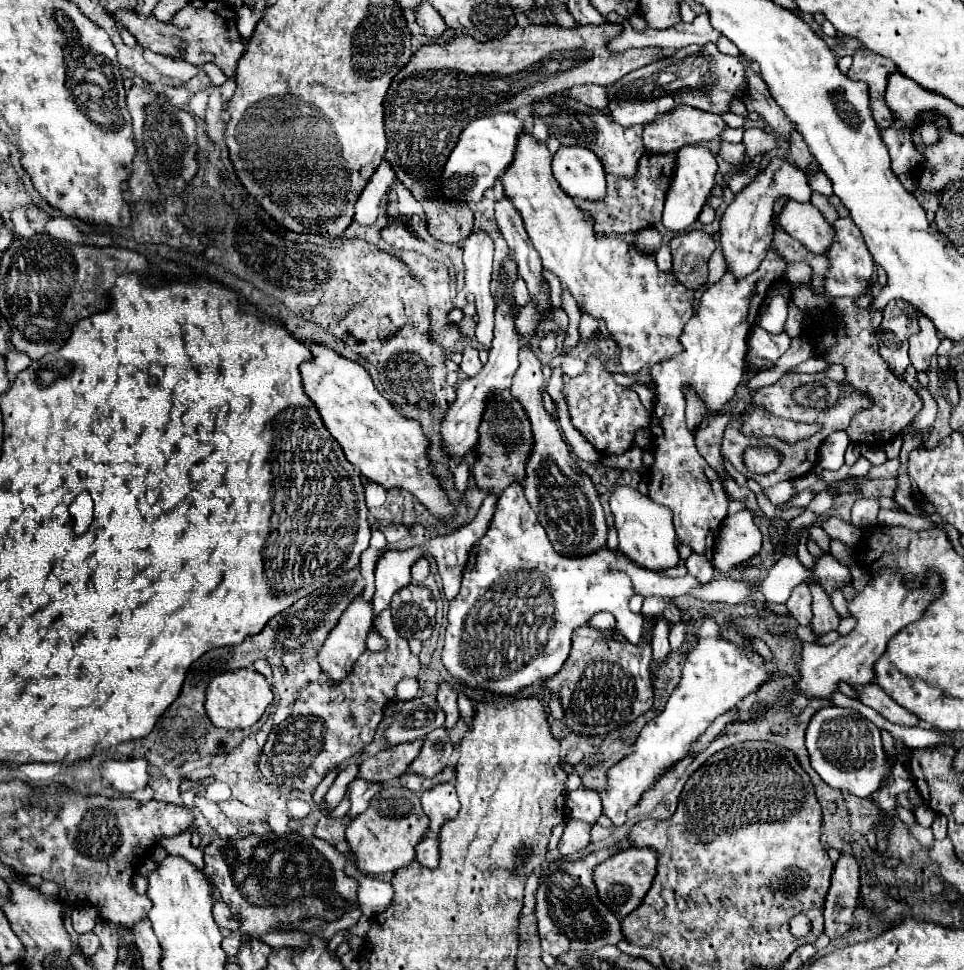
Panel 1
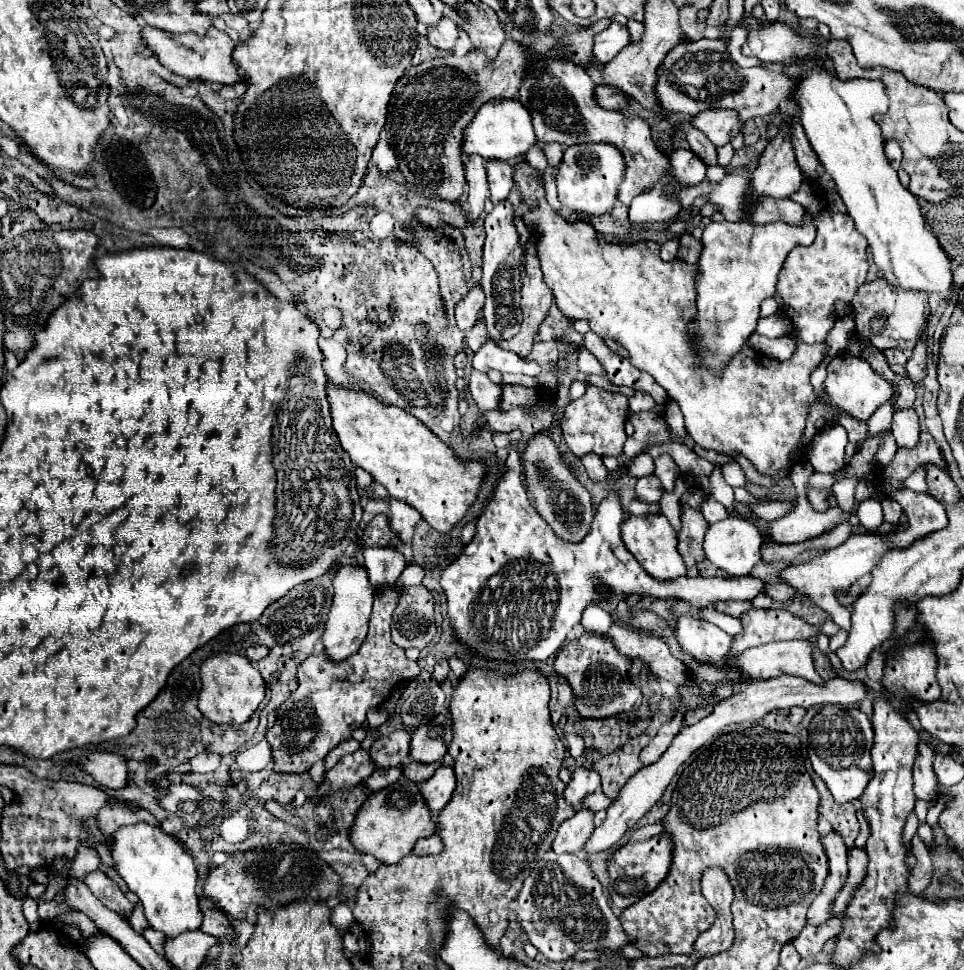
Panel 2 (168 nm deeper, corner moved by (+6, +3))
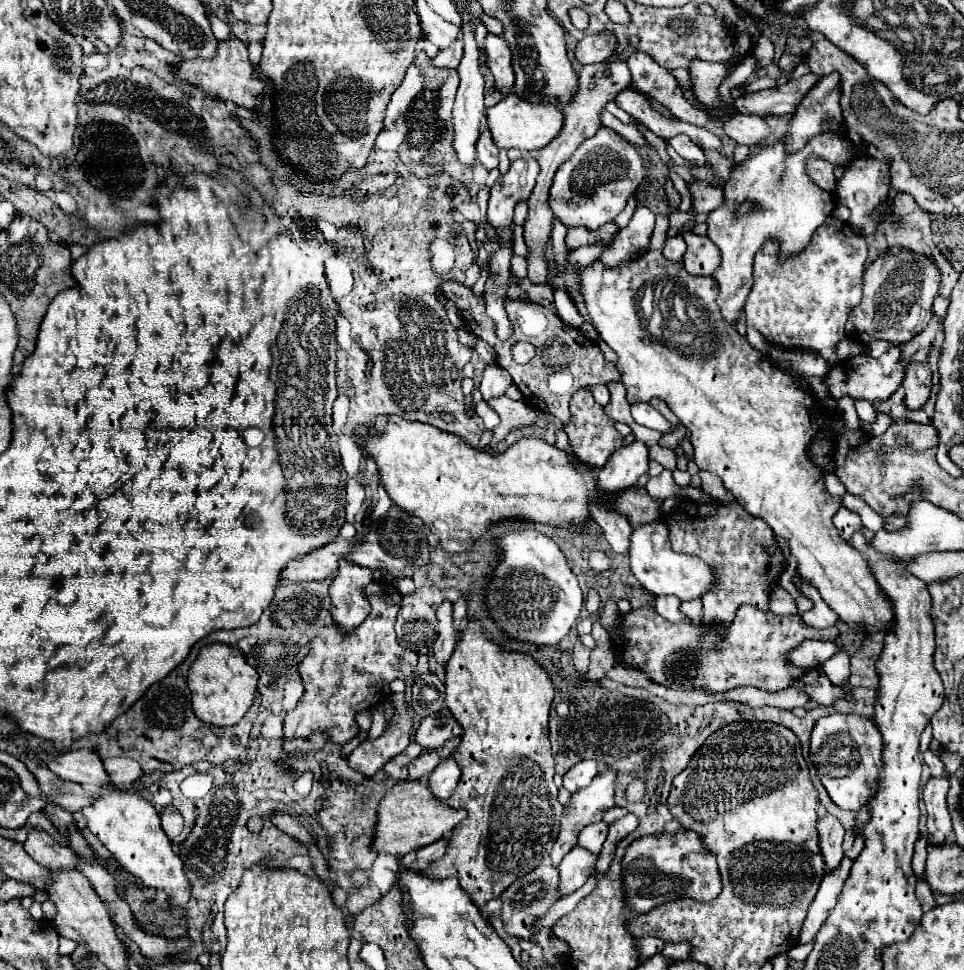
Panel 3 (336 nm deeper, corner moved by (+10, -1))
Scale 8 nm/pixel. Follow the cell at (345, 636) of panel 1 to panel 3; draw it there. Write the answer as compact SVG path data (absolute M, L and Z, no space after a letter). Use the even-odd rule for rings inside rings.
M340 560L338 574L330 584L332 596L332 618L340 628L358 628L370 614L370 604L364 594L364 586L372 580L372 570Z

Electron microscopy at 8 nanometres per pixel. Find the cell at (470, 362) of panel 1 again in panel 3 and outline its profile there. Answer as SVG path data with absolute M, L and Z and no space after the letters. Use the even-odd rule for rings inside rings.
M500 396L496 400L488 400L490 406L500 414L499 423L494 429L493 440L491 440L490 446L495 447L498 442L504 439L504 436L508 436L512 430L518 430L518 428L528 428L528 426L534 426L536 418L540 416L542 420L546 420L546 424L554 424L556 418L550 414L550 412L536 412L532 406L526 404L526 400L510 400L506 396Z

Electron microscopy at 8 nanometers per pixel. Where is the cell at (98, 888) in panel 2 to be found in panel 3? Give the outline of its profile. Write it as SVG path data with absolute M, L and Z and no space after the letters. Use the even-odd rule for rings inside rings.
M32 828L24 842L24 850L38 864L48 868L70 868L76 866L74 852L66 846L60 846L46 830Z

